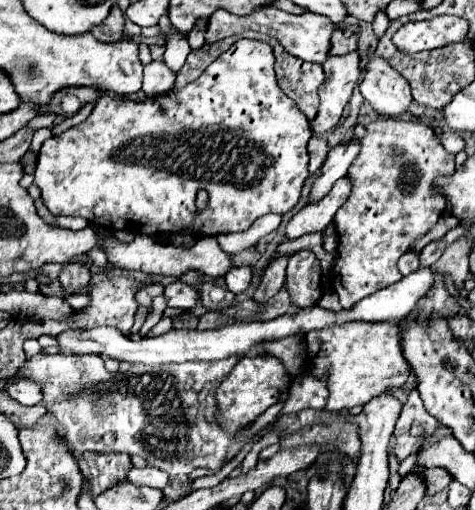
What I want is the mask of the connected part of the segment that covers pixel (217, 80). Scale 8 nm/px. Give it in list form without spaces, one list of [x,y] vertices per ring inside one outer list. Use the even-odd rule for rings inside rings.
[[[241,38],[237,40],[227,52],[223,52],[215,62],[211,62],[207,66],[207,70],[189,86],[185,86],[183,90],[169,90],[167,94],[161,96],[151,96],[135,102],[135,100],[115,100],[109,96],[103,96],[95,102],[93,112],[89,114],[87,120],[83,120],[81,124],[65,130],[61,136],[51,136],[49,140],[45,140],[45,144],[39,150],[37,156],[37,170],[35,170],[35,186],[39,186],[41,190],[41,200],[47,206],[47,210],[55,216],[81,216],[85,220],[89,220],[95,226],[103,226],[107,230],[131,230],[135,234],[149,234],[155,236],[159,232],[171,234],[171,232],[195,232],[197,236],[217,236],[223,232],[245,232],[259,216],[269,214],[269,212],[277,212],[277,214],[285,214],[289,212],[299,196],[301,196],[301,188],[309,176],[307,172],[307,142],[311,138],[311,126],[309,120],[305,118],[305,114],[301,114],[301,110],[291,102],[291,98],[287,98],[281,88],[277,86],[275,80],[275,56],[273,50],[267,42],[261,40],[247,40]],[[243,136],[253,142],[265,156],[269,156],[269,166],[265,166],[261,170],[259,178],[253,178],[249,172],[243,170]],[[199,190],[207,190],[209,192],[209,204],[207,210],[203,210],[201,214],[197,214],[195,208],[195,198]]]

